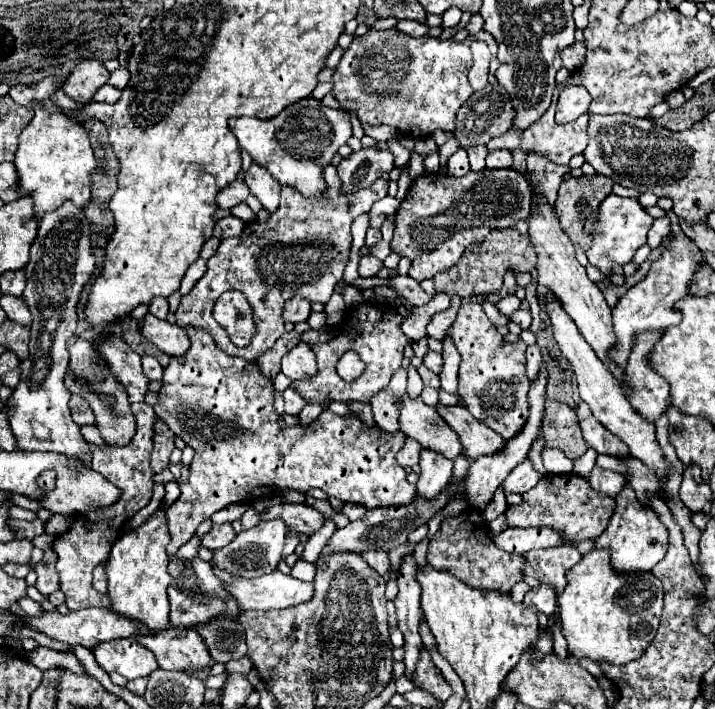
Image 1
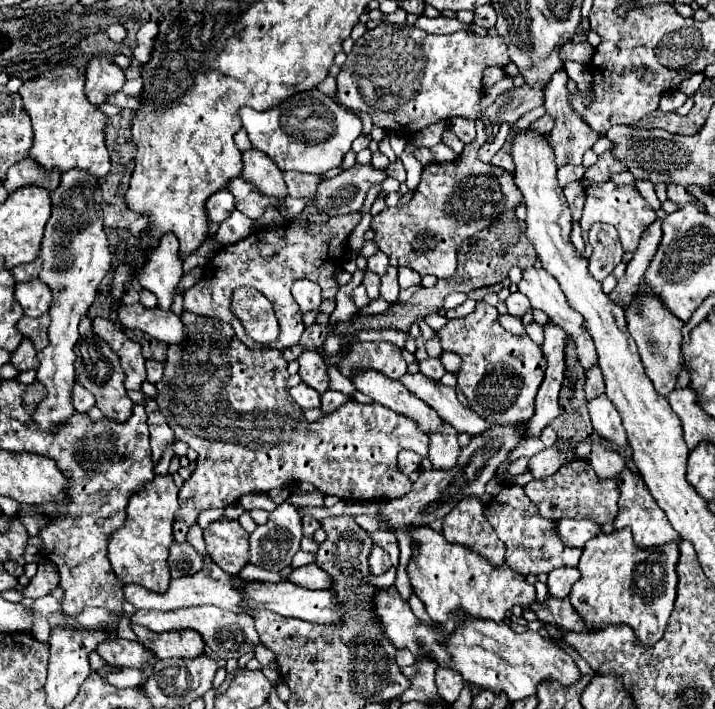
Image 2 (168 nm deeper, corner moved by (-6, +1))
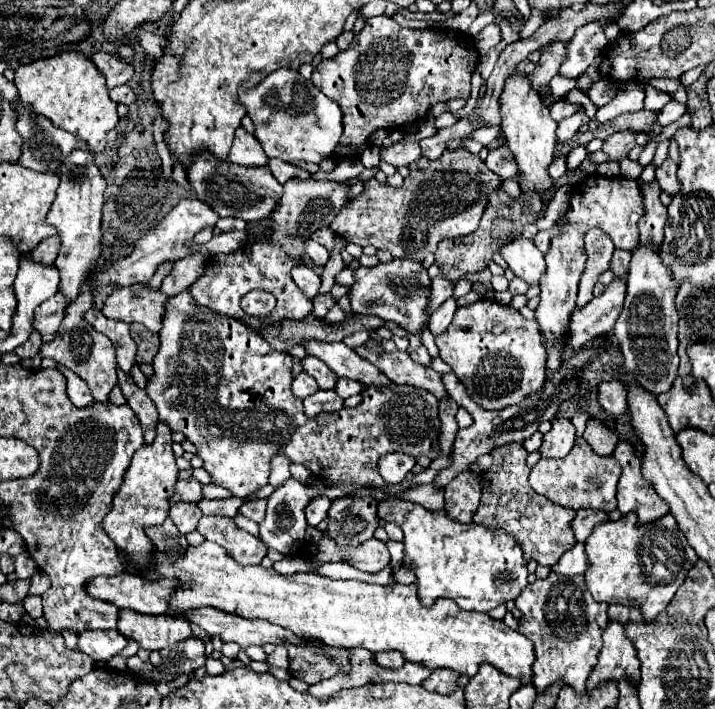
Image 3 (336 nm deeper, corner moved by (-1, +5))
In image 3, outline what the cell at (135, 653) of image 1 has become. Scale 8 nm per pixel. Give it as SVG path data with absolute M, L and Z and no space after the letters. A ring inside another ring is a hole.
M85 630L79 634L79 650L91 656L95 662L117 656L127 646L127 642L129 640L119 630L113 632Z

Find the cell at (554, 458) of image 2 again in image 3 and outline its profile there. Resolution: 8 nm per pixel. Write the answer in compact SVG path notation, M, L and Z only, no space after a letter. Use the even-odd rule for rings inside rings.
M553 420L553 428L543 436L543 444L539 448L541 458L565 458L567 452L575 446L575 428L571 420Z

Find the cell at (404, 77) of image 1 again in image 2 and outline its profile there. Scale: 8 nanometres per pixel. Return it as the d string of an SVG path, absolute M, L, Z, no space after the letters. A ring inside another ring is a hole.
M380 24L368 30L360 40L356 40L352 52L342 64L336 76L336 98L350 112L364 112L382 130L412 136L416 130L424 130L438 120L448 120L454 116L464 116L476 120L482 98L482 72L488 66L506 66L510 62L506 52L506 42L502 36L476 36L466 32L456 32L448 36L426 34L414 26L400 24Z

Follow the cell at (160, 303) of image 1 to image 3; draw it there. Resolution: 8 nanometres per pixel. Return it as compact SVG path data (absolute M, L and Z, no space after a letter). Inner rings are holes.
M183 198L177 206L173 206L173 210L151 230L147 230L139 242L135 244L135 250L117 260L113 266L105 268L105 270L97 270L93 274L93 280L91 282L97 282L97 284L119 284L119 286L131 286L131 284L147 284L151 280L151 276L157 272L159 264L163 262L177 262L185 256L191 254L191 248L185 248L185 242L193 240L193 236L203 230L203 228L209 228L209 226L215 226L219 220L217 212L205 204L203 200L199 198Z

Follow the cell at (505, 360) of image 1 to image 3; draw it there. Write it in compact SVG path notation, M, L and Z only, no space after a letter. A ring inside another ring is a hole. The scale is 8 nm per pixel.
M479 300L467 308L457 308L449 328L437 336L437 348L441 360L445 360L457 378L465 384L467 394L483 410L503 410L507 406L519 404L529 394L539 392L545 384L545 348L541 344L541 334L537 332L535 320L525 320L517 310L497 304L493 300Z

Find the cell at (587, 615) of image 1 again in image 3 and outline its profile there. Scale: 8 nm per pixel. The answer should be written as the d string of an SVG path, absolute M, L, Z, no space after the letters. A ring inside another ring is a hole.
M627 514L617 522L599 524L585 542L589 568L585 572L585 588L597 602L623 604L639 608L647 622L653 622L671 602L673 594L687 576L687 570L697 562L697 554L677 532L671 514L665 514L655 524L637 526L635 514Z

